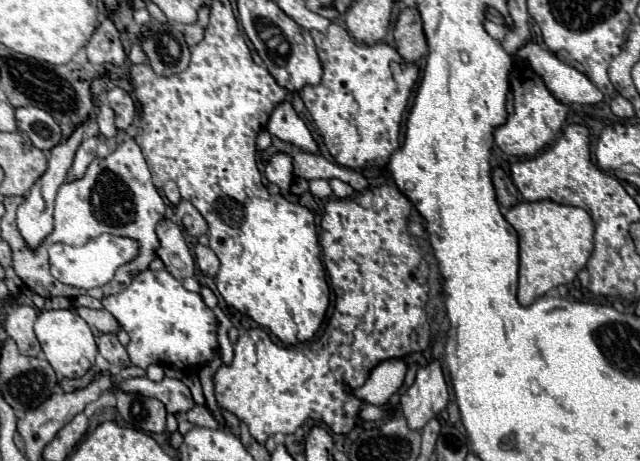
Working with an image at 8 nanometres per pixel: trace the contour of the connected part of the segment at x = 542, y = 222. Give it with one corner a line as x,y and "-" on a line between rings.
550,200
520,202
518,206
512,206
510,212
506,212
506,220
514,226
520,238
518,302
522,306
530,306
536,298
560,284
574,282
576,274
592,256
594,222
582,208
562,206

